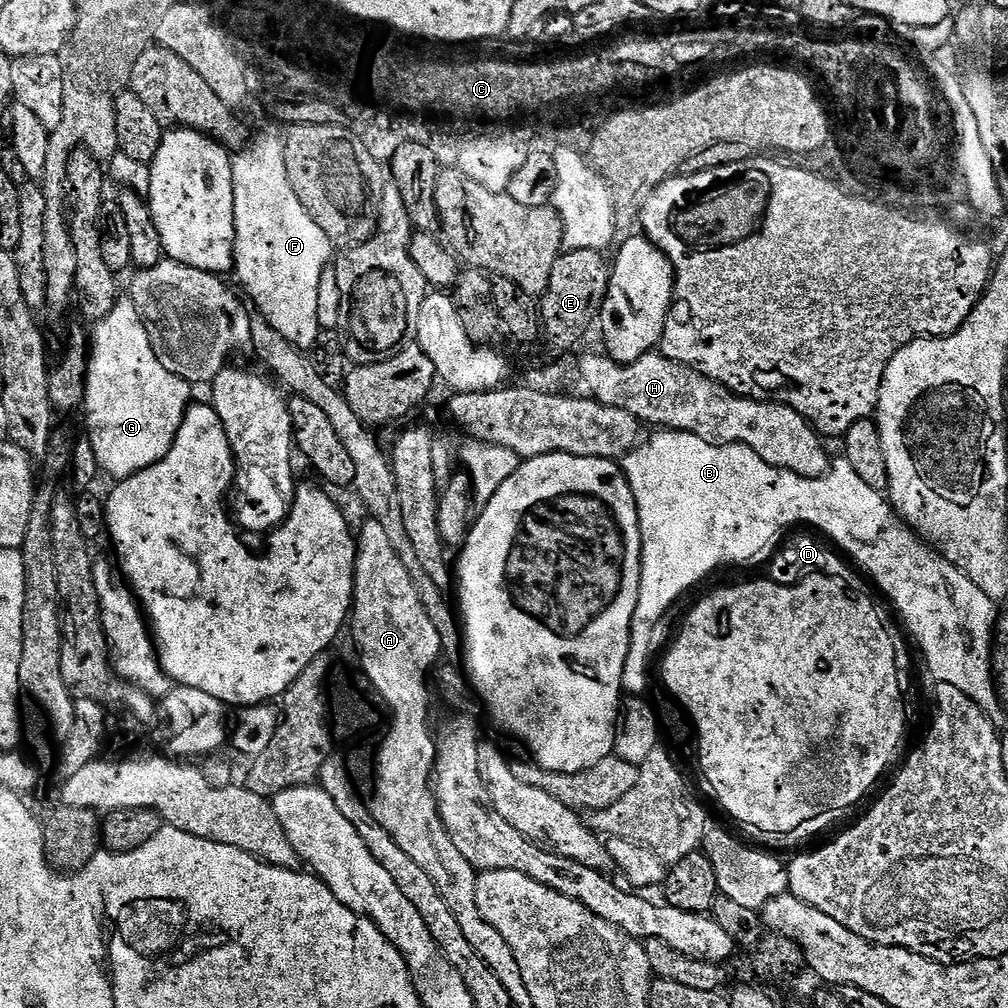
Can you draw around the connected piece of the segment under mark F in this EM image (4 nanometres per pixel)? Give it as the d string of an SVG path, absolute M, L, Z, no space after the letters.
M278 135L276 136L260 136L256 141L253 139L251 144L248 147L245 147L243 150L237 151L235 155L232 156L232 177L234 178L234 226L236 227L236 245L234 246L234 276L237 276L240 279L240 284L245 288L246 291L252 295L251 303L254 305L256 303L256 308L259 315L266 321L270 322L270 326L274 326L274 330L278 330L278 334L282 334L282 338L286 338L286 342L290 342L294 345L294 347L301 350L312 350L315 349L316 339L318 338L318 334L322 331L320 327L320 323L318 322L318 286L322 282L322 274L330 267L330 261L334 256L334 249L332 243L330 242L330 238L326 238L326 234L322 234L322 226L318 226L318 222L314 222L314 218L310 218L310 214L305 208L302 206L302 202L298 202L298 194L294 194L294 186L290 186L290 182L288 181L288 175L286 174L286 162L284 161L284 142L283 139Z

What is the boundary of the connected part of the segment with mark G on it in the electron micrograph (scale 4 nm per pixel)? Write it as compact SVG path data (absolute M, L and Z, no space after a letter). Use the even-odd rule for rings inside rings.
M130 298L120 299L114 310L106 314L106 318L95 321L93 328L96 329L91 329L90 332L88 384L84 388L82 405L83 411L88 411L86 436L94 446L100 472L113 476L113 481L119 482L166 458L193 399L194 388L187 380L170 374L170 370L162 366L158 354L154 354L154 346L150 342L150 334L146 330L144 320Z

